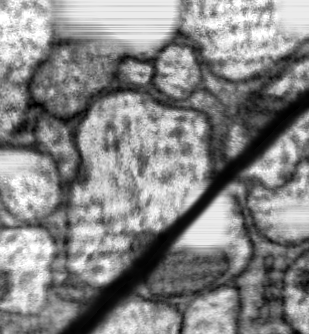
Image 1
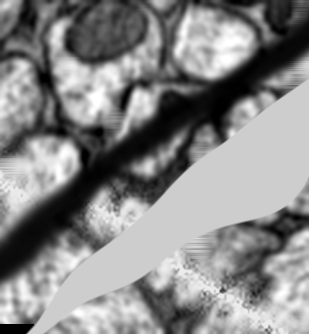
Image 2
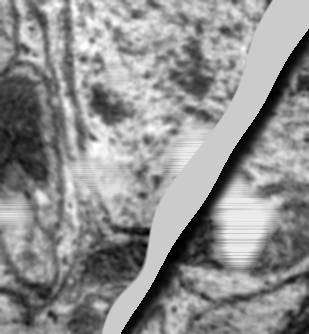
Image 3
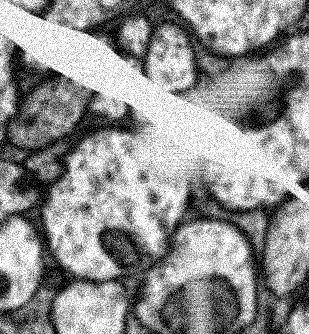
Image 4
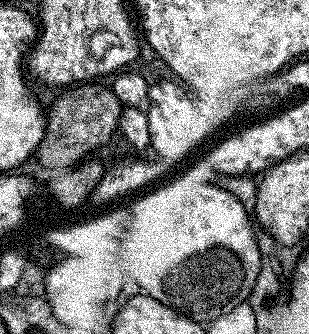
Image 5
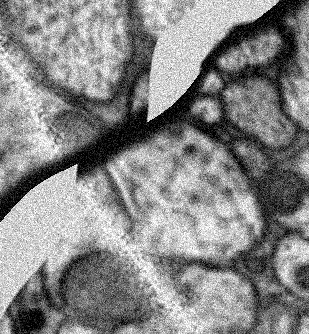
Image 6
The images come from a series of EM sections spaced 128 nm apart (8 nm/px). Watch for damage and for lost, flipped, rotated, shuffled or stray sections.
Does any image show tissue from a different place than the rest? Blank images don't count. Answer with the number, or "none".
3

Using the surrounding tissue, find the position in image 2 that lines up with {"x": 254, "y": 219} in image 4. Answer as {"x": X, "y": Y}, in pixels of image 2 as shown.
{"x": 52, "y": 116}

